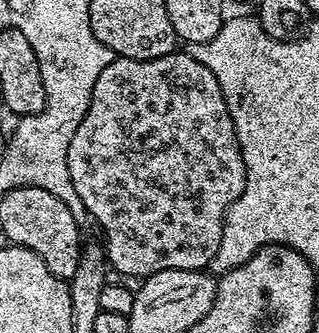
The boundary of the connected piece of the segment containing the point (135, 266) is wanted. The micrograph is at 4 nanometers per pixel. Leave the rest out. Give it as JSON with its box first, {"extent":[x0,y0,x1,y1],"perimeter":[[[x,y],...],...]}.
{"extent":[68,52,246,280],"perimeter":[[[175,52],[168,56],[160,56],[156,60],[115,57],[96,79],[96,88],[92,88],[92,100],[88,104],[88,112],[84,120],[80,120],[80,128],[76,128],[72,144],[68,144],[68,176],[72,180],[72,188],[76,188],[76,196],[84,200],[87,215],[91,219],[95,218],[99,228],[102,229],[101,237],[104,239],[106,260],[113,273],[115,270],[116,273],[123,274],[123,276],[118,275],[123,279],[145,280],[156,272],[206,270],[213,263],[216,248],[220,248],[220,236],[224,236],[228,208],[246,187],[244,156],[240,152],[228,104],[224,104],[224,92],[220,92],[220,84],[216,84],[216,76],[212,76],[212,72],[208,72],[208,68],[204,68],[204,64],[192,57],[189,52],[182,54]]]}

